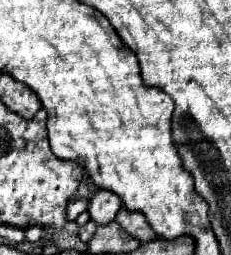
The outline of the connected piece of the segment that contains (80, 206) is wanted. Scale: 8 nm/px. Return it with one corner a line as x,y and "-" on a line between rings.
79,199
76,201
72,201
67,206
67,220
74,221
77,216
87,210
89,204
88,199

